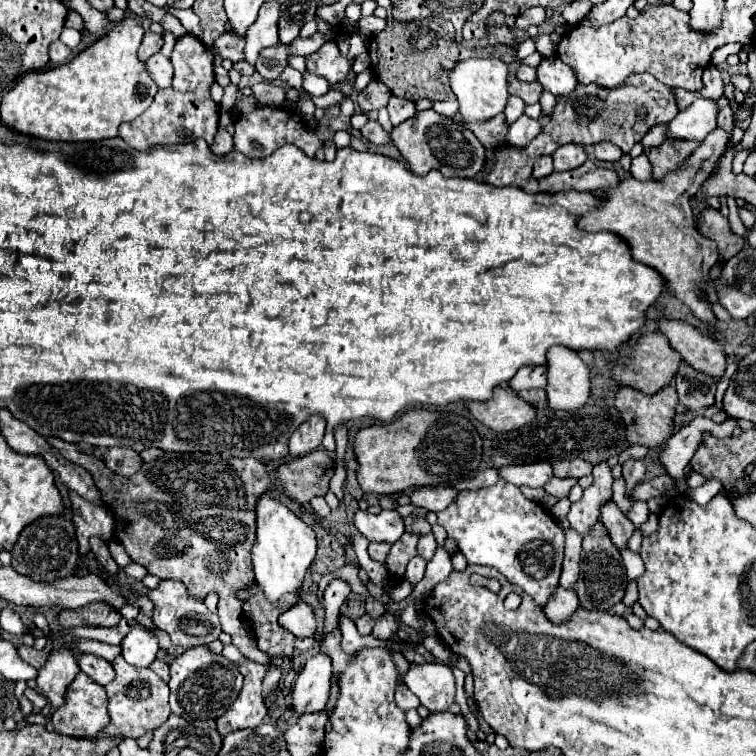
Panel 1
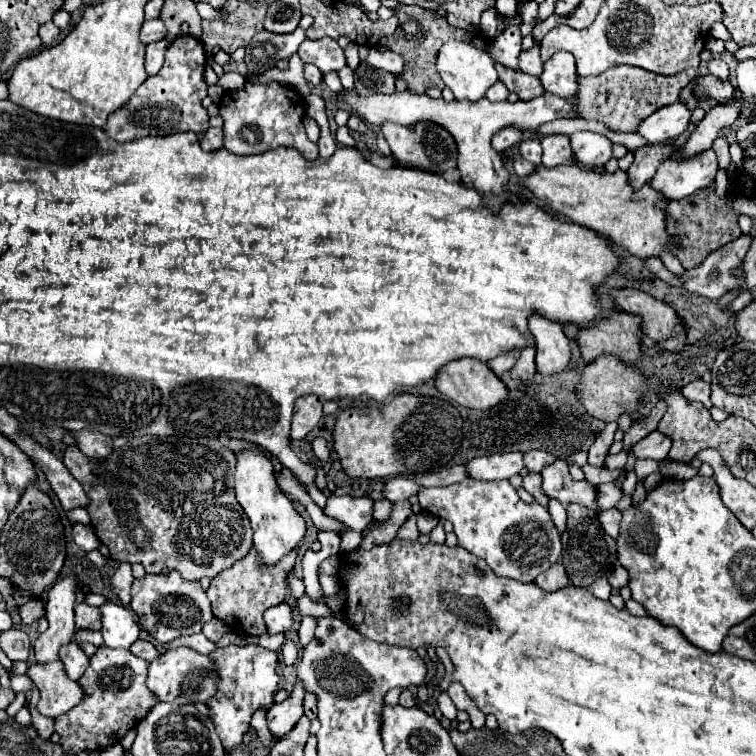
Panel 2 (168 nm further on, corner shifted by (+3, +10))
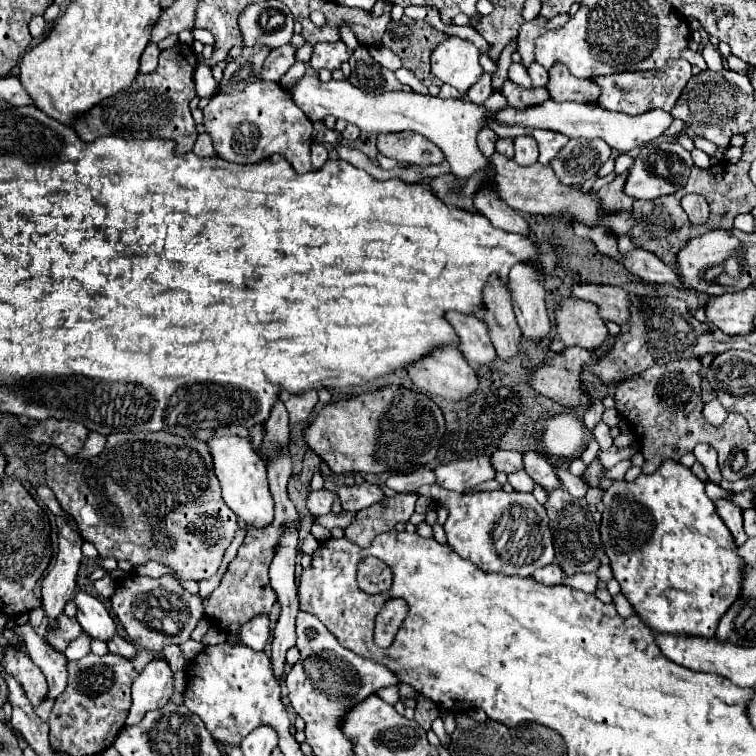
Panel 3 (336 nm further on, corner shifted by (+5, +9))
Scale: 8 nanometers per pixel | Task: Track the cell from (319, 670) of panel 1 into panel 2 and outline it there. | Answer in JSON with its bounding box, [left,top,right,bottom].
[267,682,305,738]

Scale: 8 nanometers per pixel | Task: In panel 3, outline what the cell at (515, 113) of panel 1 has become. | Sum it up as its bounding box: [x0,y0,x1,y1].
[467,73,493,103]

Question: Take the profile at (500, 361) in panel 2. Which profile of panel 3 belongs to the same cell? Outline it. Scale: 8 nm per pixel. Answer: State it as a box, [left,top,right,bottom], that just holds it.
[449,311,497,367]

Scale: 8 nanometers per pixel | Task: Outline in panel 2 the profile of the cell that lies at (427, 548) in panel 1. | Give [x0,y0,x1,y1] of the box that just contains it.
[417,512,439,534]

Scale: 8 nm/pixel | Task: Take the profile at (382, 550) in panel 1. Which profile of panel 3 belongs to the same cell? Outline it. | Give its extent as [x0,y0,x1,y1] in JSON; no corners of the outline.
[345,493,417,547]

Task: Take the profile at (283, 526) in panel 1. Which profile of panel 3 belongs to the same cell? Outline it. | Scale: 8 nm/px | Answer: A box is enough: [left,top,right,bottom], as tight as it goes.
[207,433,275,529]

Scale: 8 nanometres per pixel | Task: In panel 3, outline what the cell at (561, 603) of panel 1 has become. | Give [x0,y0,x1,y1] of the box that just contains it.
[533,563,563,585]

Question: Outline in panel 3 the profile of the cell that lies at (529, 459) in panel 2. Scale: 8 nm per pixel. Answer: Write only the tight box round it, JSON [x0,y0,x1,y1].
[493,451,523,473]

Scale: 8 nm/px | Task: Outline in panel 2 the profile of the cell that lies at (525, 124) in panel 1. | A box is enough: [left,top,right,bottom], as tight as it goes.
[491,128,521,154]

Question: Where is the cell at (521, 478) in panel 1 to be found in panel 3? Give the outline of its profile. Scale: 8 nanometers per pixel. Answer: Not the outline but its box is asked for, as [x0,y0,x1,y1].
[435,455,497,493]

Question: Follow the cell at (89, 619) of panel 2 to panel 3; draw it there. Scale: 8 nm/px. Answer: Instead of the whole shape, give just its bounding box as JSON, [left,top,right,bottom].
[45,615,83,651]

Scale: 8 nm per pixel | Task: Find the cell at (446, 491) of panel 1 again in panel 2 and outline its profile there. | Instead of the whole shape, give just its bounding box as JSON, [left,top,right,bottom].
[381,476,419,502]

